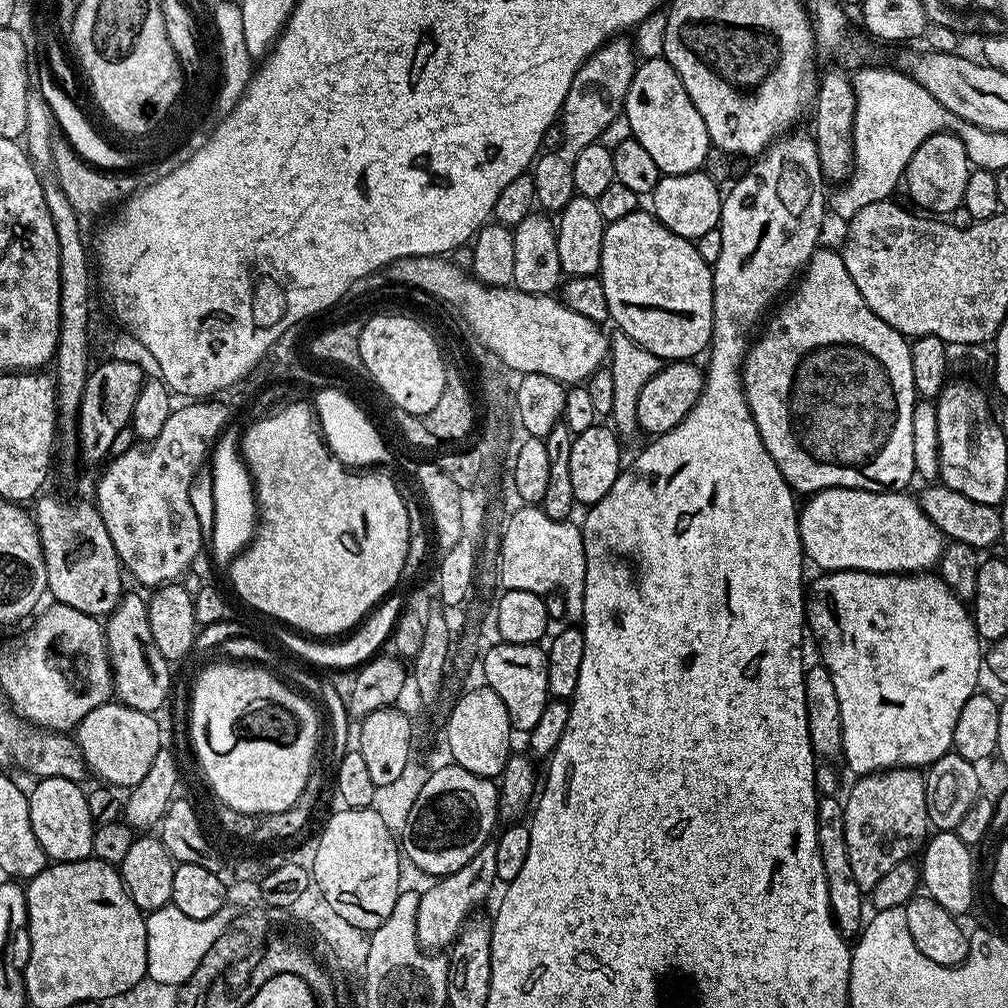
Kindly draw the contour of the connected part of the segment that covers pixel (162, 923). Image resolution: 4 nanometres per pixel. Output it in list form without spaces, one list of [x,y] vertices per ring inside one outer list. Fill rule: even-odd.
[[[167,904],[158,910],[147,913],[144,917],[146,926],[146,966],[147,979],[163,984],[184,984],[194,970],[198,970],[198,962],[206,958],[210,946],[222,938],[222,934],[230,926],[234,915],[231,907],[225,906],[210,918],[190,918],[190,914],[182,914],[175,904]]]

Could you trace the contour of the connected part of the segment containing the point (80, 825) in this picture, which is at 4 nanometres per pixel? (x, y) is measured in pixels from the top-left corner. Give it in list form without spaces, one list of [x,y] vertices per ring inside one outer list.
[[[66,778],[37,779],[28,792],[30,806],[30,826],[34,826],[34,834],[38,842],[42,842],[42,850],[46,850],[49,861],[87,860],[92,856],[92,834],[94,825],[90,818],[90,806],[85,789],[81,785],[70,782]]]

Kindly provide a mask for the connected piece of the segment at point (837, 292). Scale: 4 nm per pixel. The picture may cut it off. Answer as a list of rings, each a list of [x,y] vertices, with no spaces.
[[[824,247],[816,251],[803,269],[798,283],[791,289],[790,295],[767,317],[767,320],[763,325],[764,333],[757,338],[753,348],[751,345],[747,349],[744,358],[742,369],[744,397],[758,426],[758,434],[762,434],[766,450],[770,450],[770,458],[774,458],[774,466],[778,466],[782,478],[786,478],[793,493],[811,494],[824,488],[857,488],[871,492],[898,492],[907,489],[909,487],[907,484],[916,476],[914,445],[910,434],[910,422],[914,419],[914,406],[918,399],[914,386],[914,370],[910,362],[912,350],[902,333],[882,322],[882,318],[878,318],[878,314],[874,314],[874,310],[866,306],[862,294],[858,294],[858,286],[854,286],[854,278],[850,278],[850,270],[846,270],[843,255],[839,251],[831,252]]]

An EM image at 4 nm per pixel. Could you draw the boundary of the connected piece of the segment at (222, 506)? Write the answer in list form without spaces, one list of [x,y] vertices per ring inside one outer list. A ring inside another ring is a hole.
[[[229,426],[221,432],[210,449],[210,468],[212,464],[212,556],[224,566],[248,547],[256,535],[258,505],[256,490],[248,467],[242,455],[242,432],[238,427]]]

